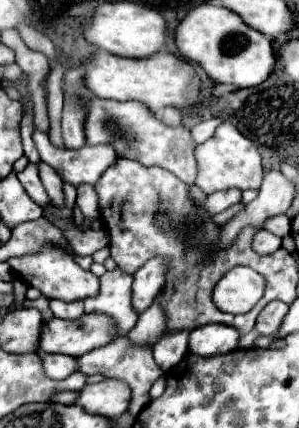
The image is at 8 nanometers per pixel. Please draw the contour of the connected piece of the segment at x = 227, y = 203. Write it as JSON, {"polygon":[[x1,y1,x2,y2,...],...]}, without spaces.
{"polygon":[[226,189,226,191,218,191,218,193,212,193,208,195,204,207,210,215,216,215,216,213,222,213,224,209,240,203,242,199,242,191,240,189]]}

